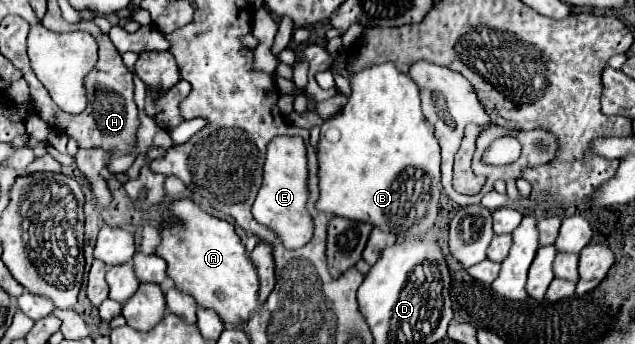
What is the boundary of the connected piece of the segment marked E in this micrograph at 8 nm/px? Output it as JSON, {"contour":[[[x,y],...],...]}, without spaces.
{"contour":[[[276,136],[268,144],[264,162],[264,180],[252,206],[252,216],[256,222],[276,232],[280,242],[288,250],[304,246],[312,236],[312,220],[306,212],[306,198],[308,198],[306,178],[308,170],[305,142],[298,136]]]}

